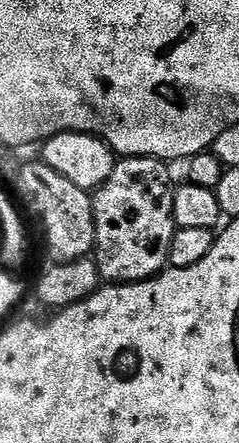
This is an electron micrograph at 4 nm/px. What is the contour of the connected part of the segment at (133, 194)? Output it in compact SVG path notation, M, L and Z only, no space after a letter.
M123 157L115 161L112 176L104 185L93 191L94 223L96 224L96 240L94 248L98 271L110 284L124 282L146 282L156 278L170 266L170 249L174 239L174 192L176 182L170 179L170 170L160 158Z

